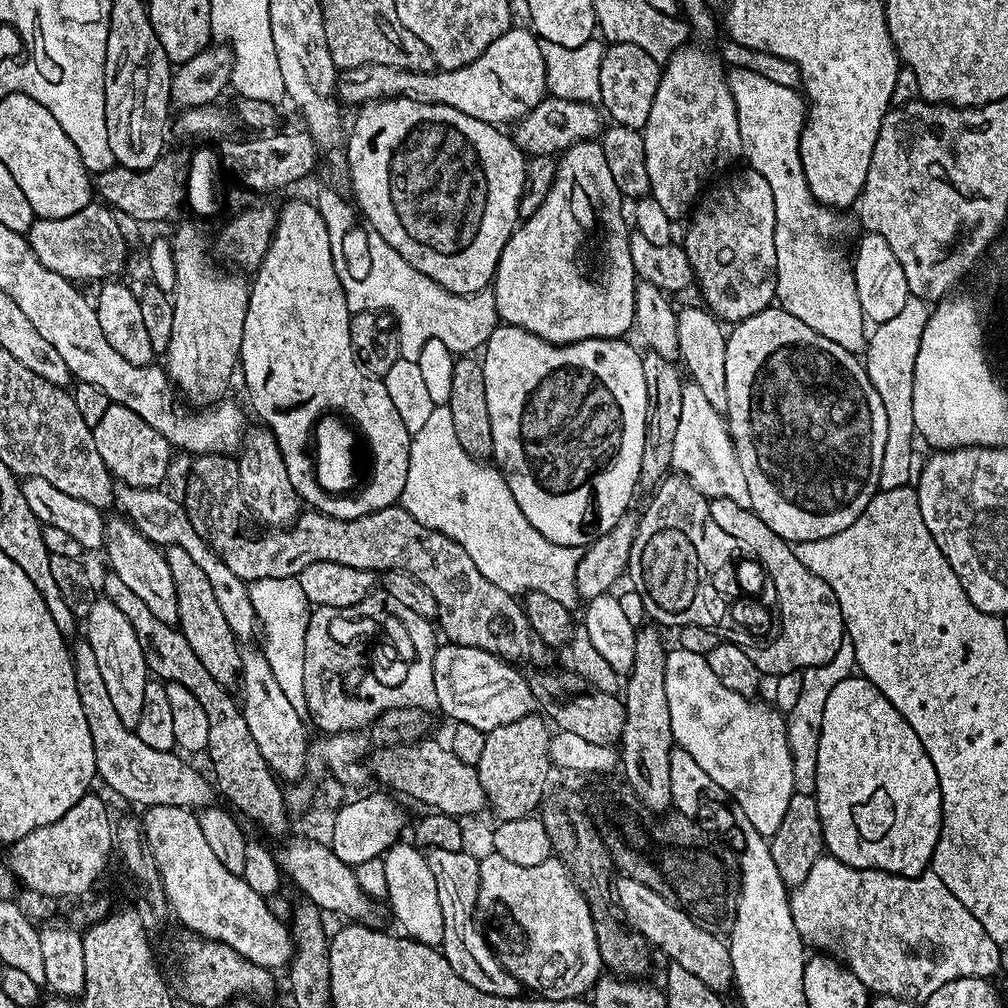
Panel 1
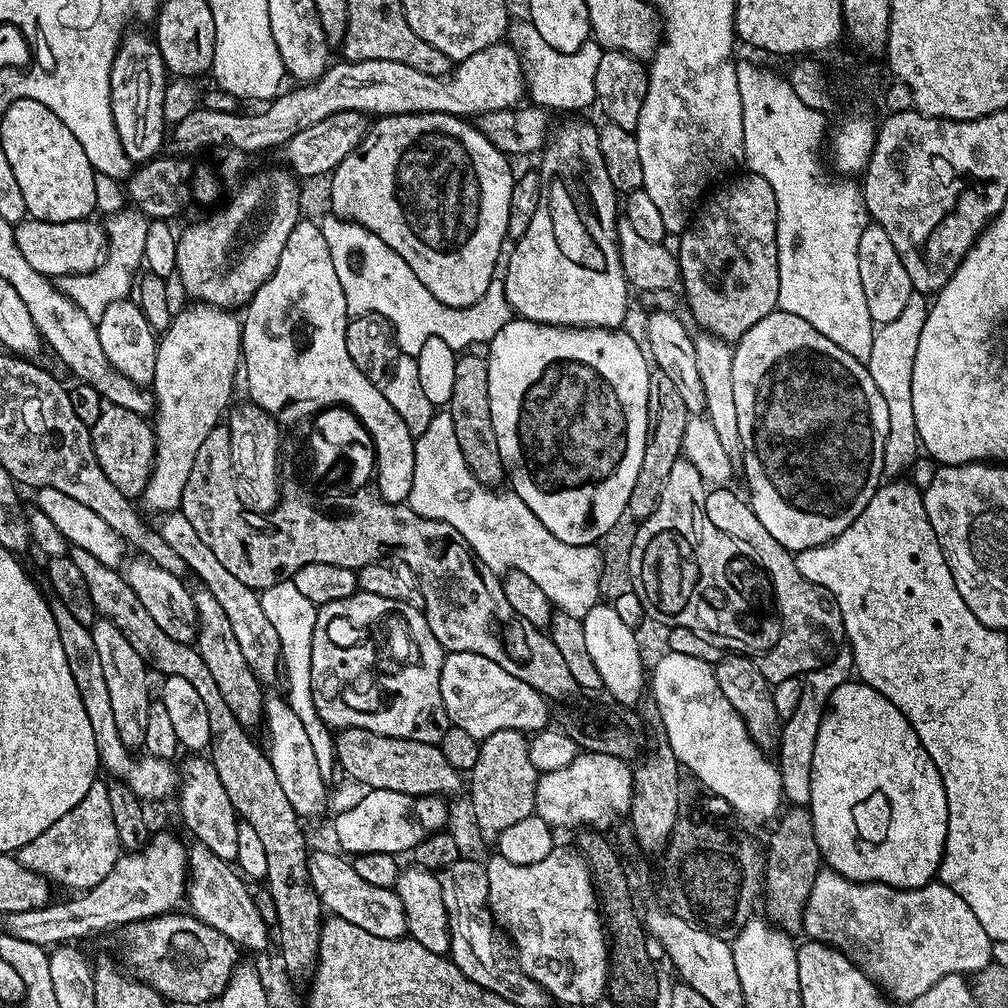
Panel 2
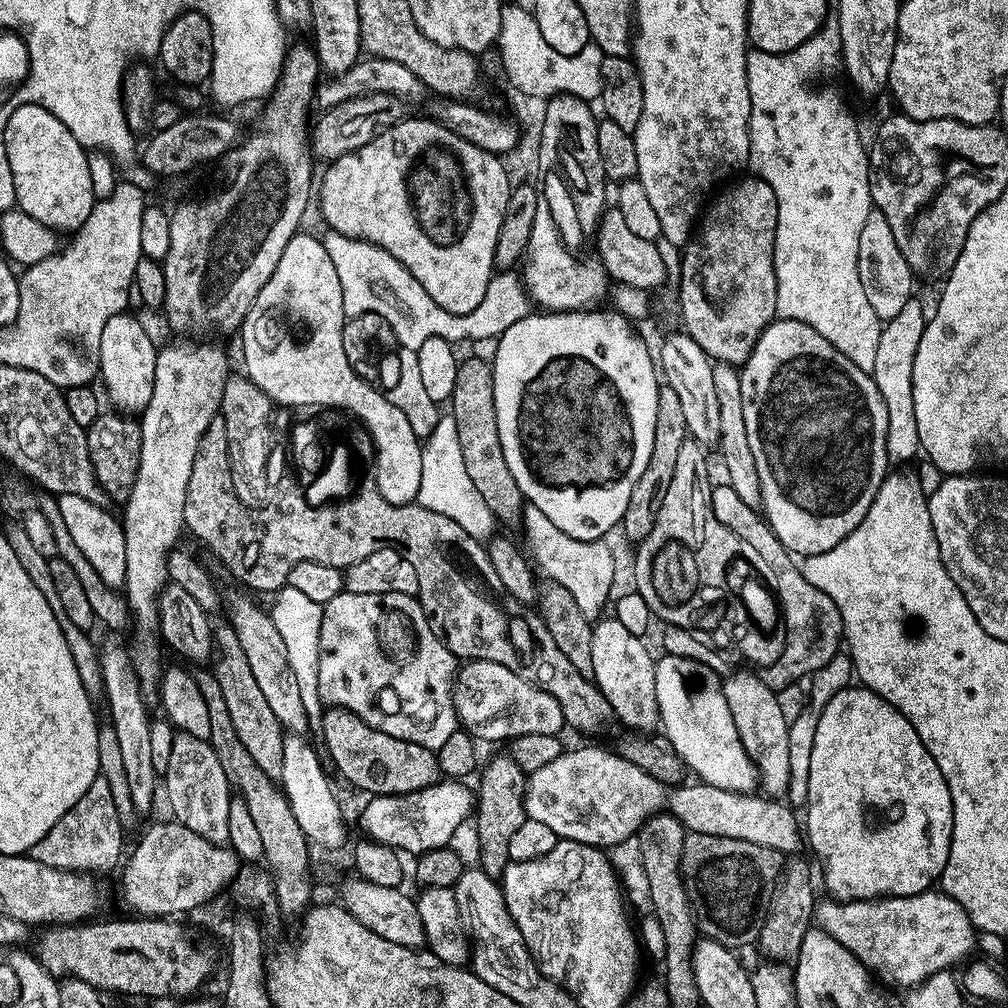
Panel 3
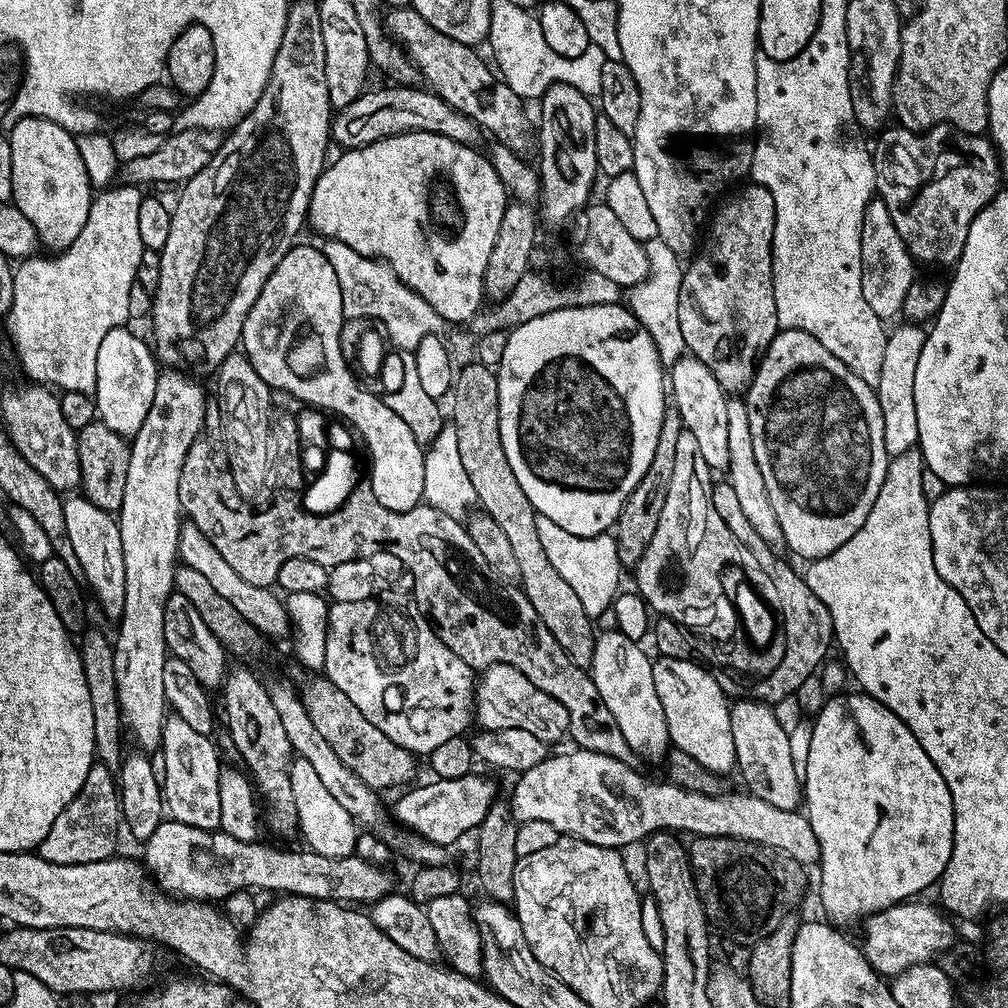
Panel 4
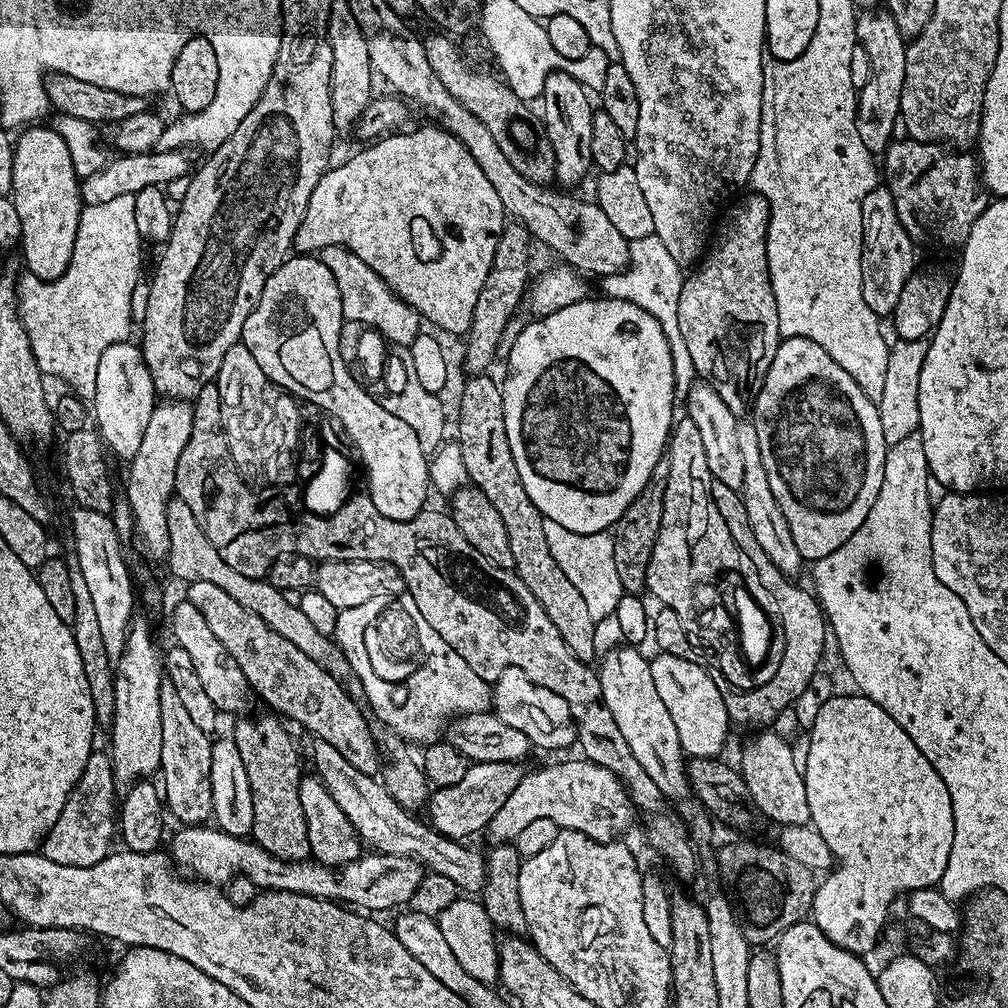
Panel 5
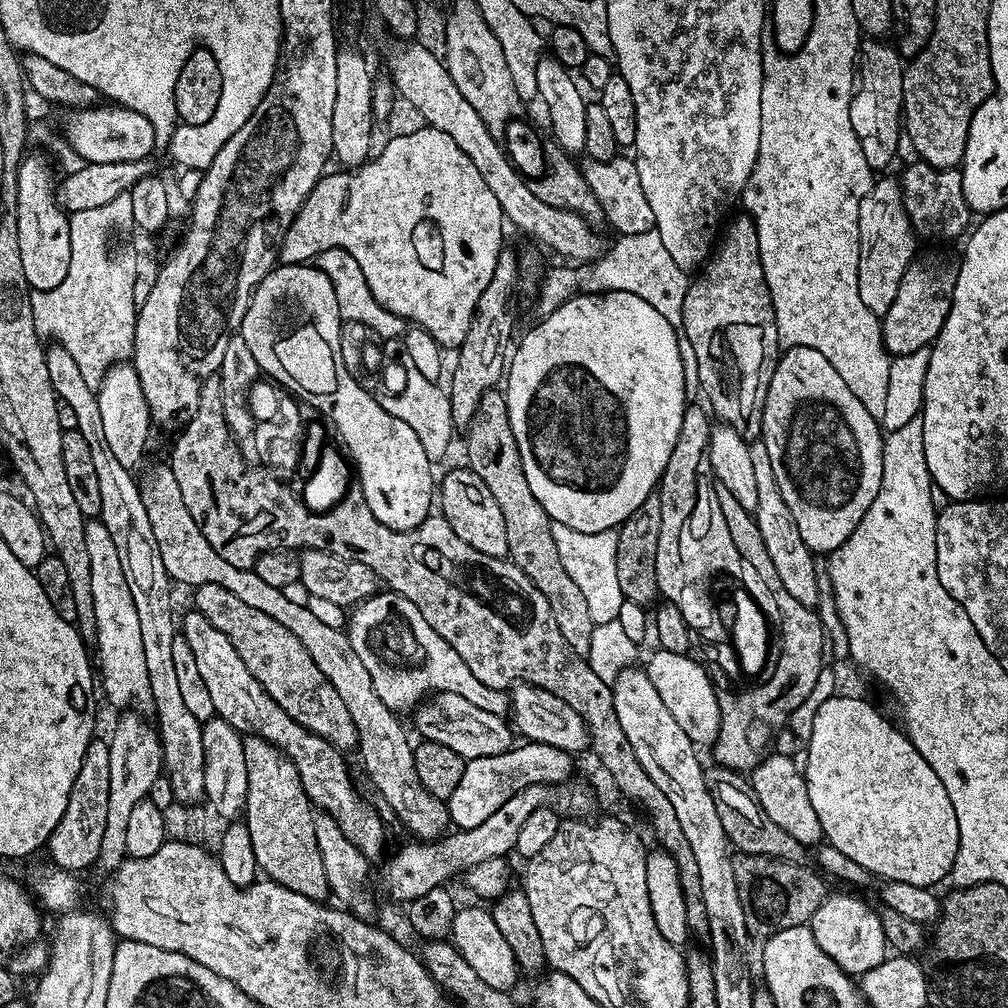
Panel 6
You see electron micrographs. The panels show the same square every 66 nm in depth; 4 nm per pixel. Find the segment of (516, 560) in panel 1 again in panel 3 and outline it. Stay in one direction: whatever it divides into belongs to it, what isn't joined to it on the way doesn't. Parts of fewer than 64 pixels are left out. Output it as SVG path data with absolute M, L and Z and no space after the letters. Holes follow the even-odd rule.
M451 414L441 415L438 426L434 426L434 430L423 441L422 482L418 482L415 503L421 504L426 510L434 510L434 514L446 514L446 518L458 522L458 526L462 526L466 534L470 534L475 540L481 542L487 541L495 533L492 531L498 528L496 517L486 506L482 494L478 494L474 482L470 482L470 474L466 474L466 462L462 462L462 450L458 442L458 426L454 426L454 418ZM531 506L525 507L522 513L523 528L524 540L528 543L527 555L539 575L551 583L564 586L574 596L574 602L578 602L578 610L582 610L588 620L595 621L603 613L600 611L616 580L616 560L611 550L604 545L605 541L570 538L570 534L562 534L562 530L558 530L558 526L554 526L554 522L542 514L542 510Z

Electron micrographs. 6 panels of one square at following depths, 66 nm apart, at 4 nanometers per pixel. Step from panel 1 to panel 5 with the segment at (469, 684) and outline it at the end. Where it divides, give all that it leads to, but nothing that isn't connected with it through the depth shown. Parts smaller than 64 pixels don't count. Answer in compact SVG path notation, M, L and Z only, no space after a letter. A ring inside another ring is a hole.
M508 668L494 681L491 707L497 718L506 722L506 726L514 726L514 730L522 730L522 734L526 734L526 738L537 749L568 748L571 744L573 747L577 743L576 723L570 714L570 706L566 706L566 698L554 694L554 690L546 690L546 686L538 686L530 678L526 678L526 674L522 674L522 670Z

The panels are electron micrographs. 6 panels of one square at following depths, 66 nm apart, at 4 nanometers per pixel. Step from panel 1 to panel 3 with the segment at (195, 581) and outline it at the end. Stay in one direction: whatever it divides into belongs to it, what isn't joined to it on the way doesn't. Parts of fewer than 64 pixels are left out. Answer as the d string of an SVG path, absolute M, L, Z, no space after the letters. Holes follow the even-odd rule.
M231 623L216 624L214 628L214 671L216 681L222 690L222 698L226 702L226 707L230 710L230 719L234 722L234 731L238 733L238 739L242 746L262 766L262 770L268 776L273 778L279 777L282 770L282 742L286 735L285 729L280 727L278 718L274 718L274 710L270 710L270 705L266 703L266 698L262 695L262 689L259 688L257 680L254 679L254 673L250 671L250 662L246 662L246 654L242 650L242 642L238 642L238 634L232 629Z

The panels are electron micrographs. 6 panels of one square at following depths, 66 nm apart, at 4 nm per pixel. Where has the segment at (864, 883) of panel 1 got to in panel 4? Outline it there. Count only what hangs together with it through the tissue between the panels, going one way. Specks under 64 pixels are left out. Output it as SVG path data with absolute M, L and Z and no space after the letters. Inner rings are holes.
M903 902L874 913L863 921L862 951L873 970L884 978L895 978L910 966L935 961L940 952L952 947L957 939L953 921L939 907Z

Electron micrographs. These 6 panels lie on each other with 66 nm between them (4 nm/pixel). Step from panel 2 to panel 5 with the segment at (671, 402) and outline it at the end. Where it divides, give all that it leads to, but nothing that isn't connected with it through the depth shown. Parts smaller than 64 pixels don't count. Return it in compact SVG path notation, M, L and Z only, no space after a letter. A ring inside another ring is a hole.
M660 459L654 466L652 477L642 486L642 490L626 506L614 525L614 566L618 570L618 582L622 582L625 593L640 594L648 587L648 563L654 554L654 542L662 522L662 506L666 498L666 478L670 478L667 459Z

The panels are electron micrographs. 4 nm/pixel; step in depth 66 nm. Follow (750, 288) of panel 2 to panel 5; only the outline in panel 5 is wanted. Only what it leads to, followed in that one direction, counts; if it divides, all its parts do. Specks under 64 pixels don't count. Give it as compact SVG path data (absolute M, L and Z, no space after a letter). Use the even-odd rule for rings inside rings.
M748 194L745 200L739 200L728 213L723 213L724 225L720 228L720 237L717 240L715 237L714 247L703 257L702 263L695 269L697 272L685 279L678 299L678 327L686 340L686 350L693 358L697 377L706 378L707 383L718 390L718 398L730 406L737 418L751 409L782 339L778 330L778 306L774 302L766 262L768 203L764 197L755 194Z

